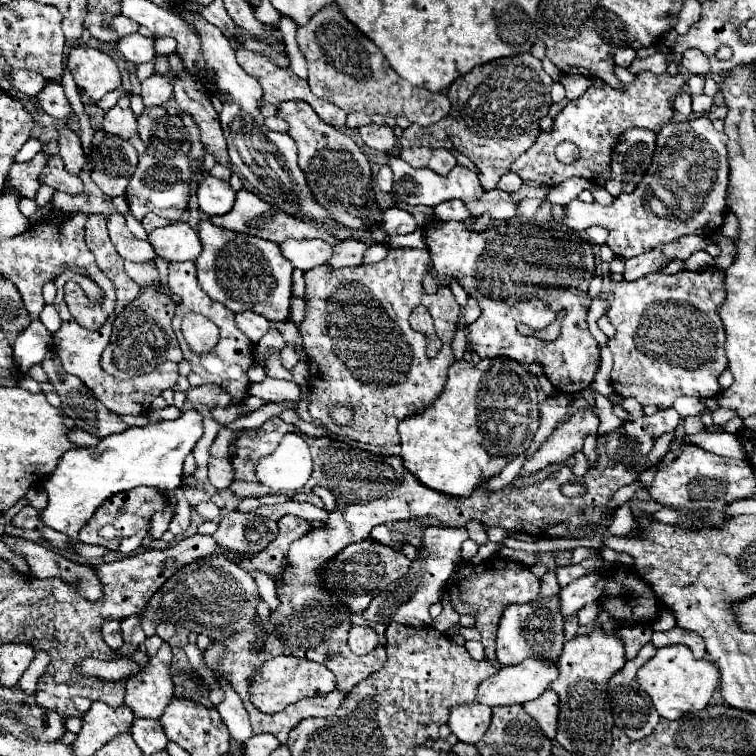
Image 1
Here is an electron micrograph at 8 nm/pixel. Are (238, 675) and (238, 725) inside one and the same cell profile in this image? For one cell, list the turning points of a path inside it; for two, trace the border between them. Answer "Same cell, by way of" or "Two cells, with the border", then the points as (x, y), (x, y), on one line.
Two cells, with the border (220, 676), (225, 675), (233, 685), (235, 692), (241, 697), (242, 703), (247, 709), (254, 735)

